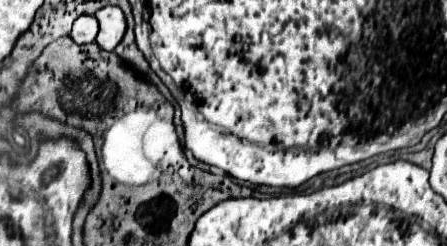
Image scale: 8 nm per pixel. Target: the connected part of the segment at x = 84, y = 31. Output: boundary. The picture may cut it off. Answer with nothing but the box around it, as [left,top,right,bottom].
[71,16,99,44]

